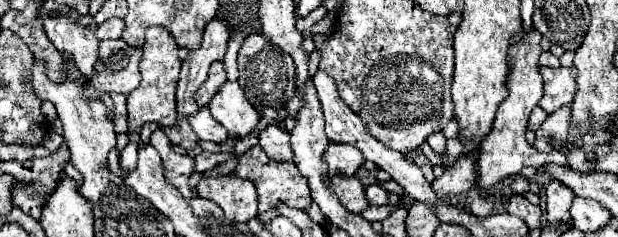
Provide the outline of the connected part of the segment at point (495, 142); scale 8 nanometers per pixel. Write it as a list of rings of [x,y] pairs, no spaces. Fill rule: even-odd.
[[[537,30],[527,32],[523,36],[525,40],[521,40],[511,52],[511,72],[509,72],[509,80],[507,80],[507,88],[509,88],[509,96],[501,102],[493,128],[491,132],[483,138],[481,146],[479,146],[479,156],[477,156],[477,188],[491,192],[497,184],[501,184],[503,180],[507,180],[509,176],[517,176],[525,166],[533,166],[533,168],[541,168],[543,164],[555,162],[559,166],[567,166],[565,162],[565,152],[557,150],[551,154],[541,154],[537,152],[533,146],[529,146],[529,142],[525,140],[525,132],[527,132],[527,118],[529,112],[537,106],[537,102],[543,96],[543,80],[539,74],[539,54],[541,54],[541,34]]]

